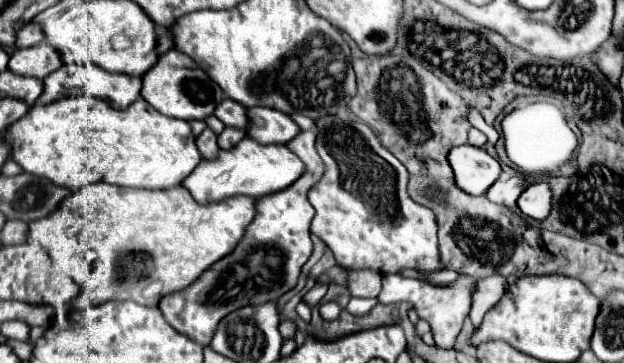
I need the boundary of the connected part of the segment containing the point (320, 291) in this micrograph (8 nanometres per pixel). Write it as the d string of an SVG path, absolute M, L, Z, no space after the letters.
M316 284L312 290L308 290L308 292L304 294L304 302L306 302L310 308L318 306L320 300L322 300L322 296L326 294L326 290L328 290L326 284Z

